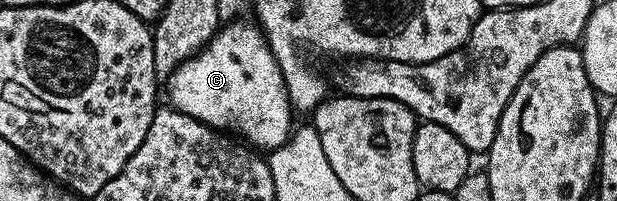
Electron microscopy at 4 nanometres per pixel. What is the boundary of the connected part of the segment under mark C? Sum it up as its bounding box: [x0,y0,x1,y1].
[168,20,292,150]

